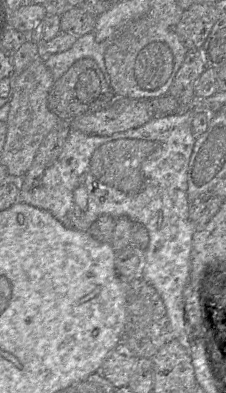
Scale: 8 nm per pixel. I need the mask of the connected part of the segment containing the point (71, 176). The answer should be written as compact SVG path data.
M193 112L155 116L145 124L112 135L88 135L70 129L60 154L45 169L34 188L20 186L19 200L52 213L65 226L88 231L91 224L102 214L114 218L128 217L133 223L144 225L149 234L149 244L142 254L139 274L161 296L173 331L186 348L187 333L183 292L189 283L191 271L191 248L196 223L189 218L187 199L187 172L196 137L192 133Z

